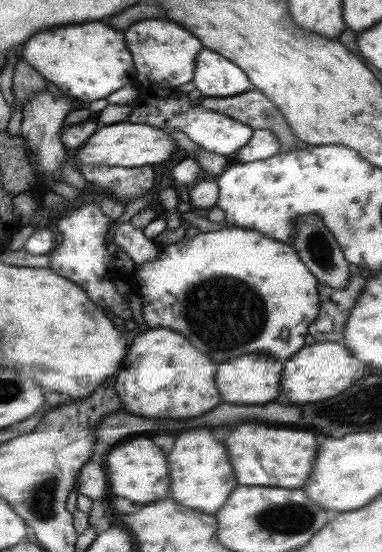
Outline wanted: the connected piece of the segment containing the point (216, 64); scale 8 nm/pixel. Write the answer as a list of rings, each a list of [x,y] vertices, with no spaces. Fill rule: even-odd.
[[[210,49],[200,53],[200,61],[196,61],[195,77],[194,85],[201,91],[202,97],[229,98],[250,89],[246,73]]]

